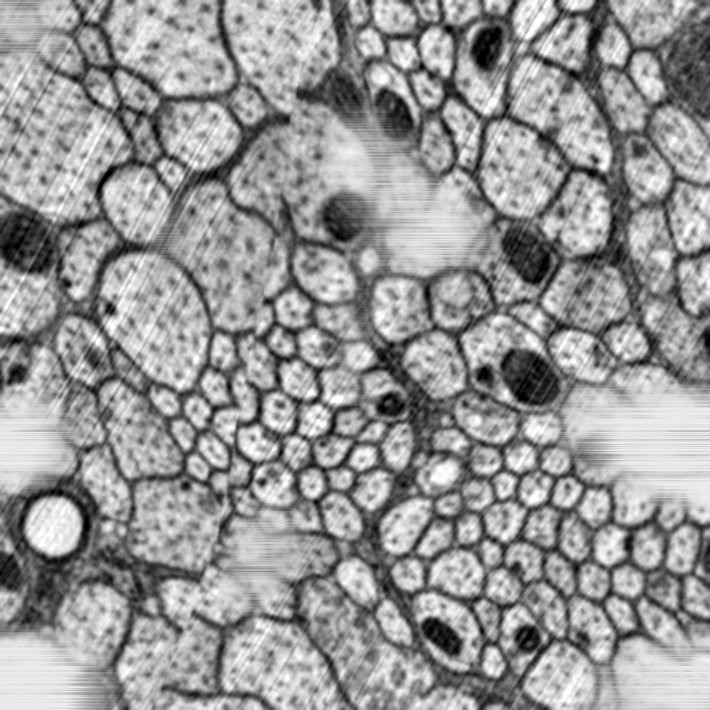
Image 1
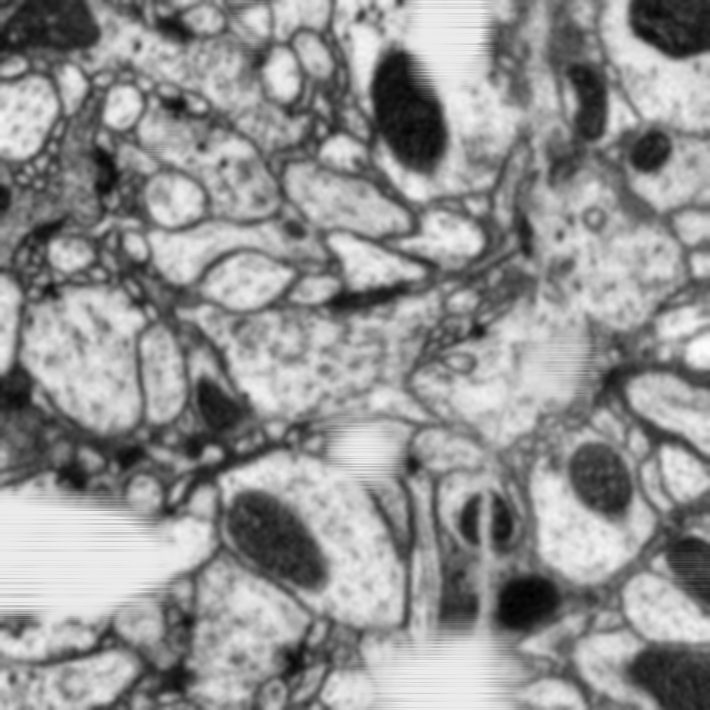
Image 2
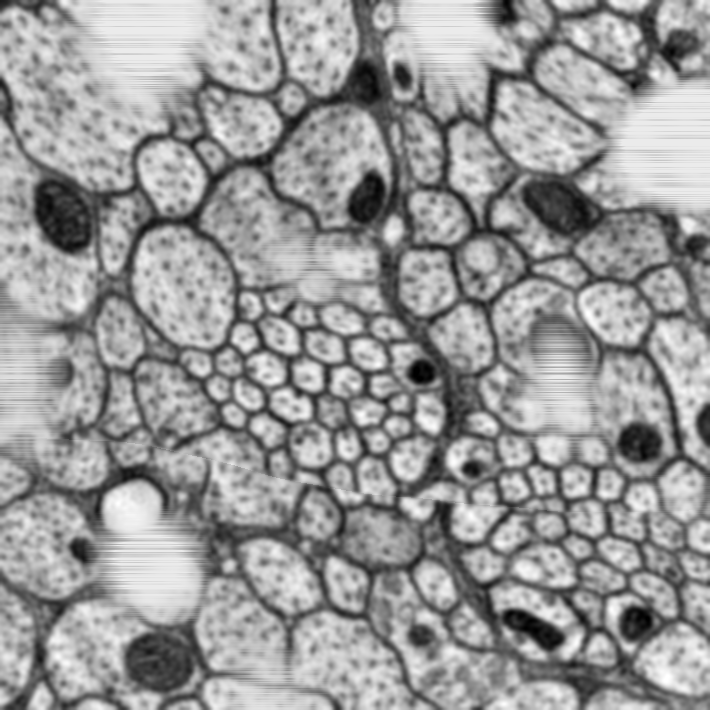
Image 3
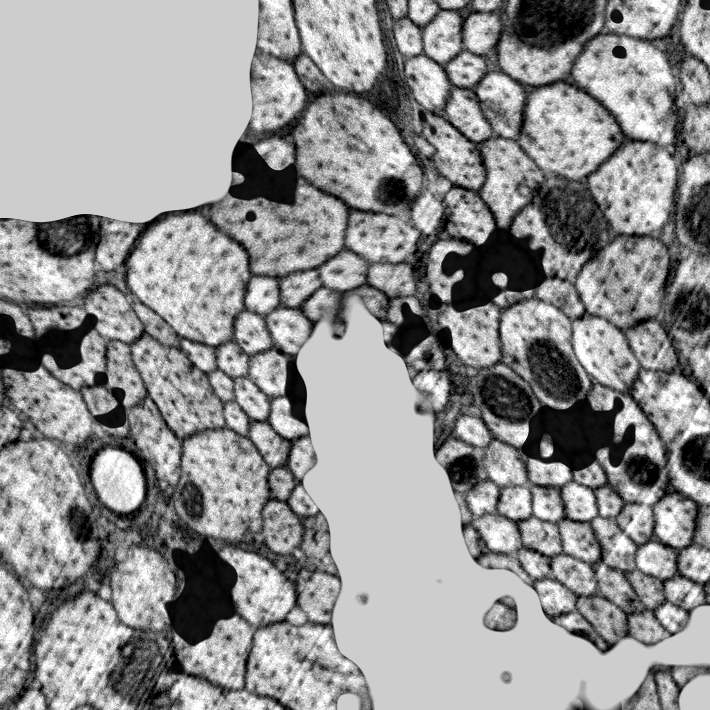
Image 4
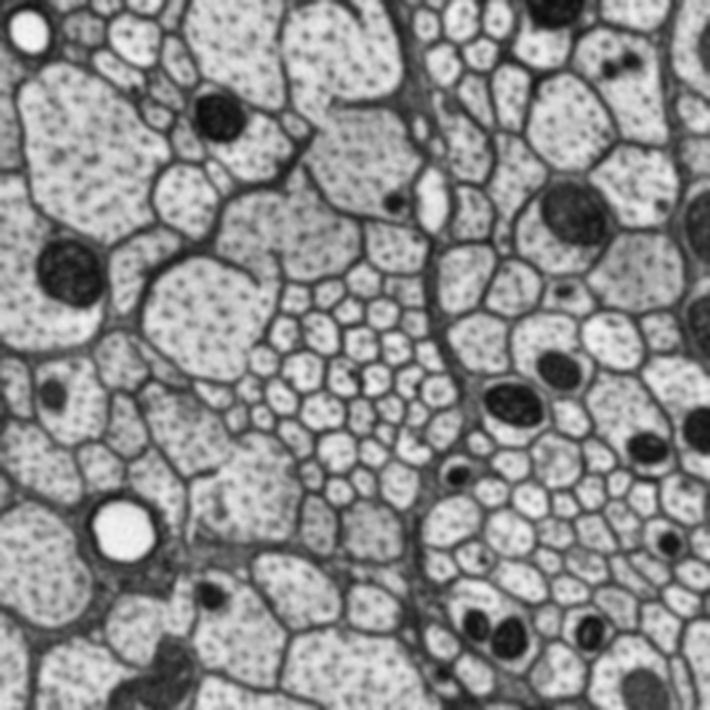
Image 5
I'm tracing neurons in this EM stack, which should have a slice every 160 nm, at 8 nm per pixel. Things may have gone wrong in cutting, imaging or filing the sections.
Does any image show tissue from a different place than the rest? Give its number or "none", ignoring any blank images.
2

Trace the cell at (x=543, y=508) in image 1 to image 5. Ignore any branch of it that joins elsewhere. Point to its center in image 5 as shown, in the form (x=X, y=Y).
(x=590, y=531)

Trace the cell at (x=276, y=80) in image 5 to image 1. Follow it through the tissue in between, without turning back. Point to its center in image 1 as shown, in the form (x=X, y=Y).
(x=163, y=17)

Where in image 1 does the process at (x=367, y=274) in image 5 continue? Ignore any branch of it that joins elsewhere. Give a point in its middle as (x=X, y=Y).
(x=293, y=310)

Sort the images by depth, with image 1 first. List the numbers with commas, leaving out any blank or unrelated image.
1, 3, 4, 5

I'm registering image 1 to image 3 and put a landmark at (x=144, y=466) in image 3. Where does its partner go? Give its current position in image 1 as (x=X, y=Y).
(x=74, y=480)

